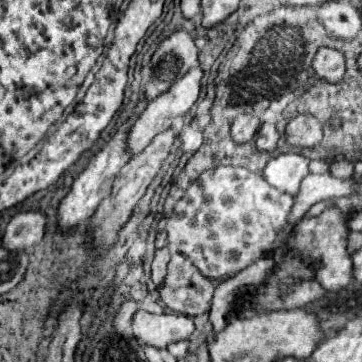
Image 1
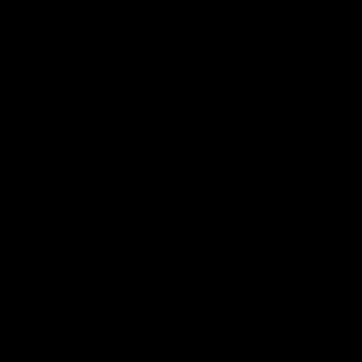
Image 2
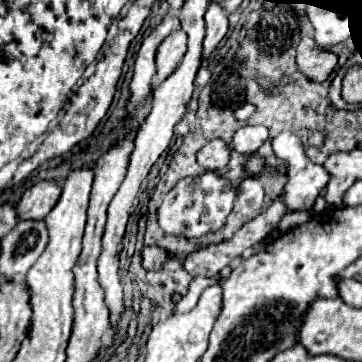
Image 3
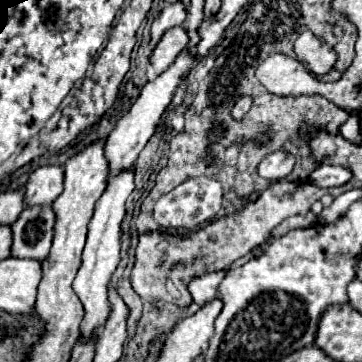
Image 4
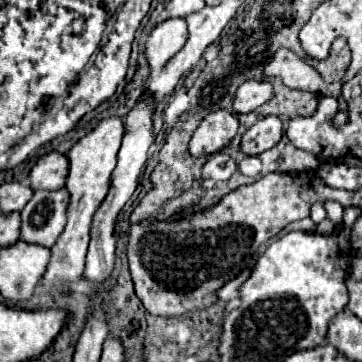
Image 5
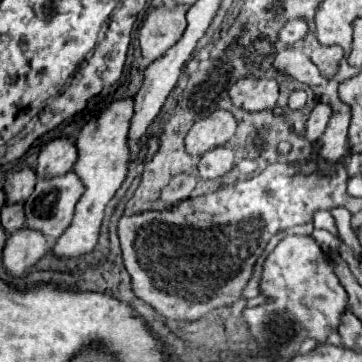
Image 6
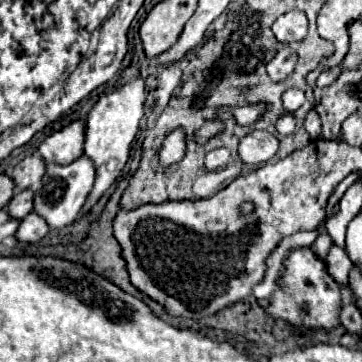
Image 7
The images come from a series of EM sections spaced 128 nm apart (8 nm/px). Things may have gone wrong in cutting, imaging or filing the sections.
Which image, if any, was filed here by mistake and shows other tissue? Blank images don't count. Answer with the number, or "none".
none

